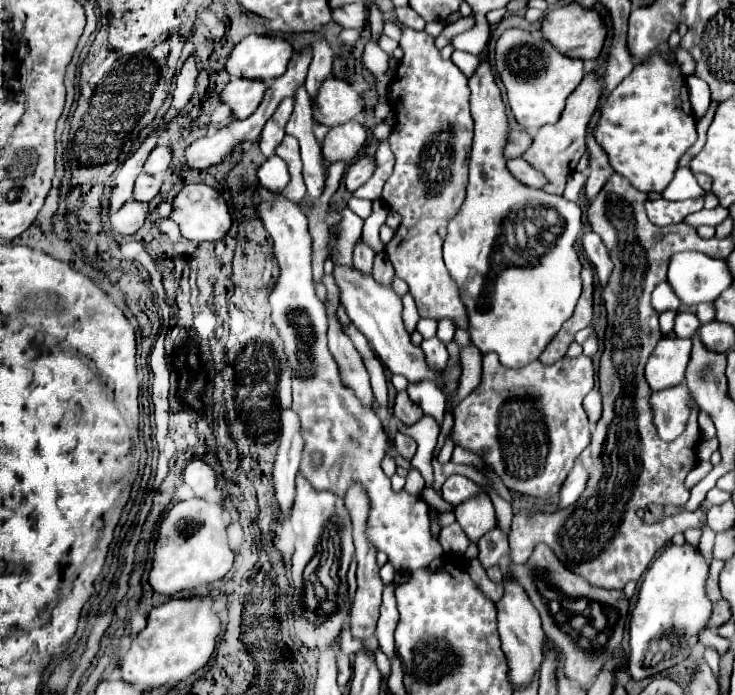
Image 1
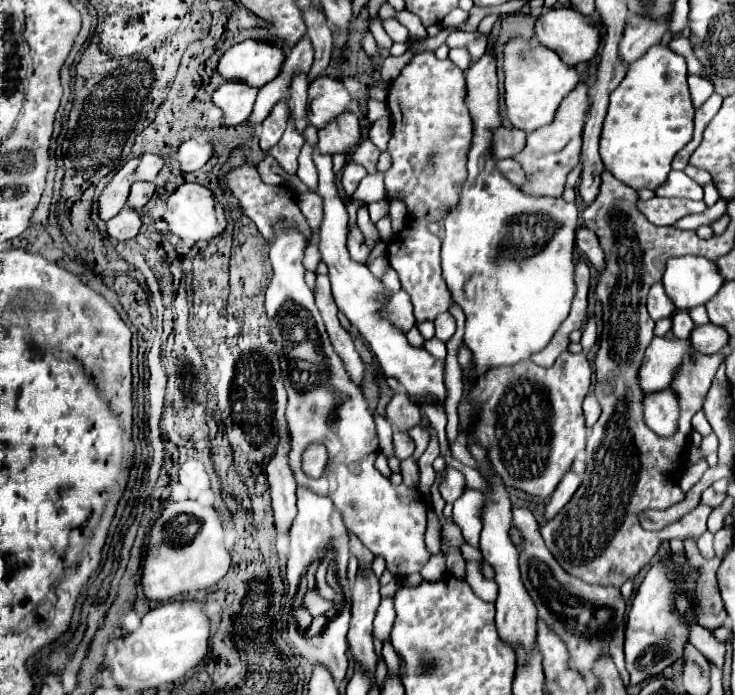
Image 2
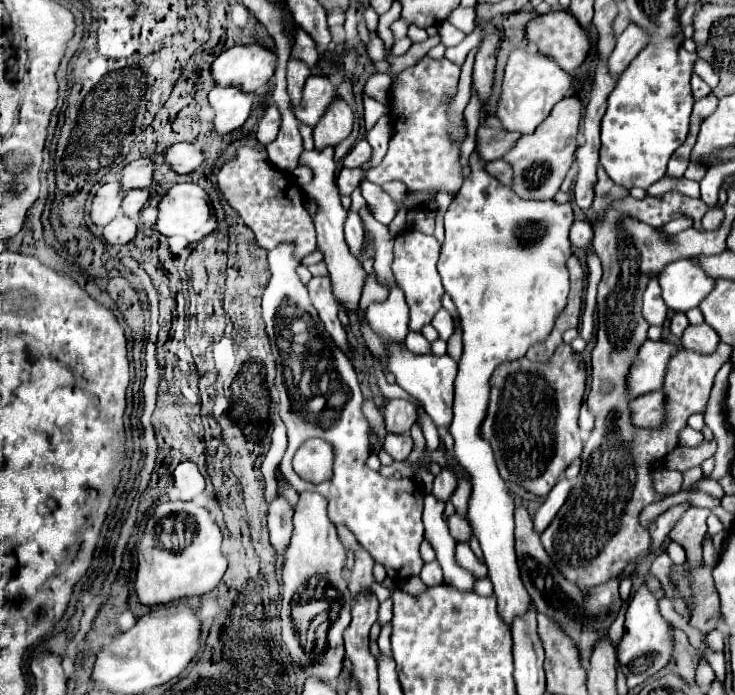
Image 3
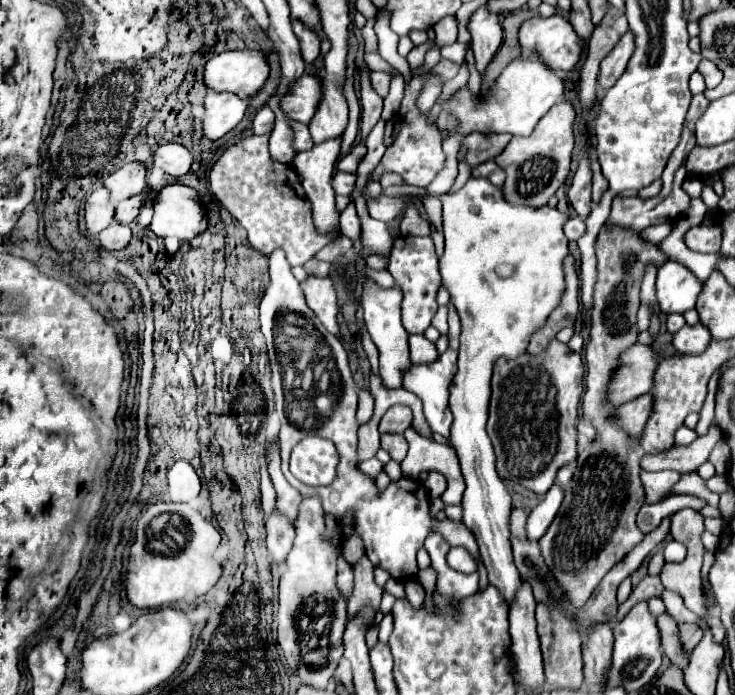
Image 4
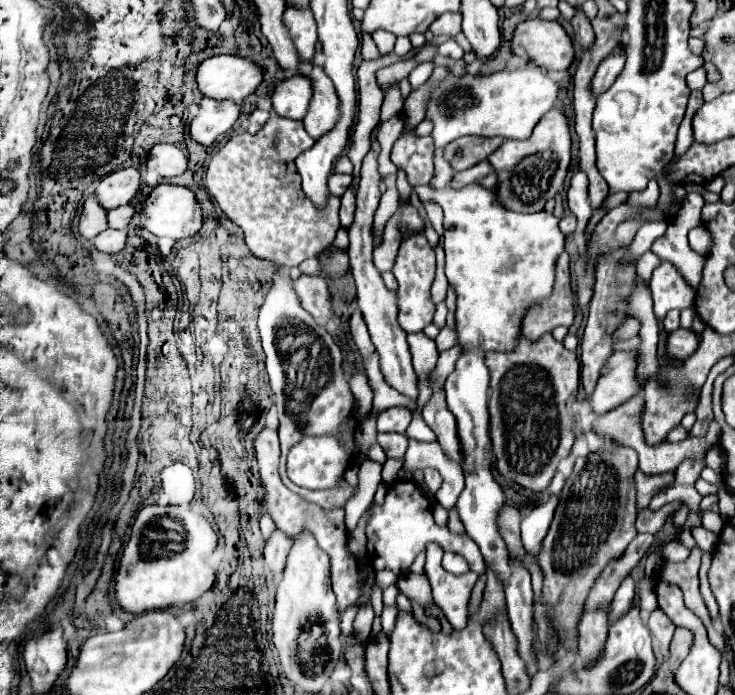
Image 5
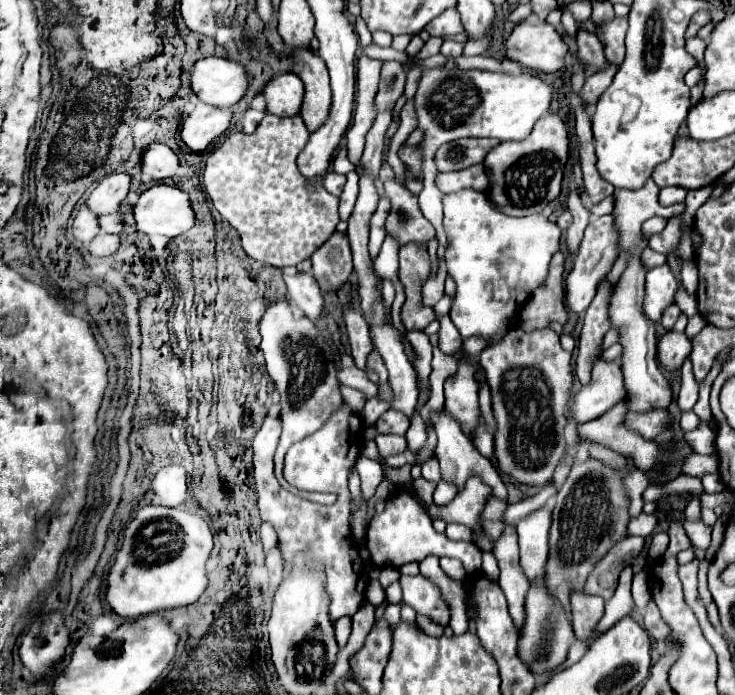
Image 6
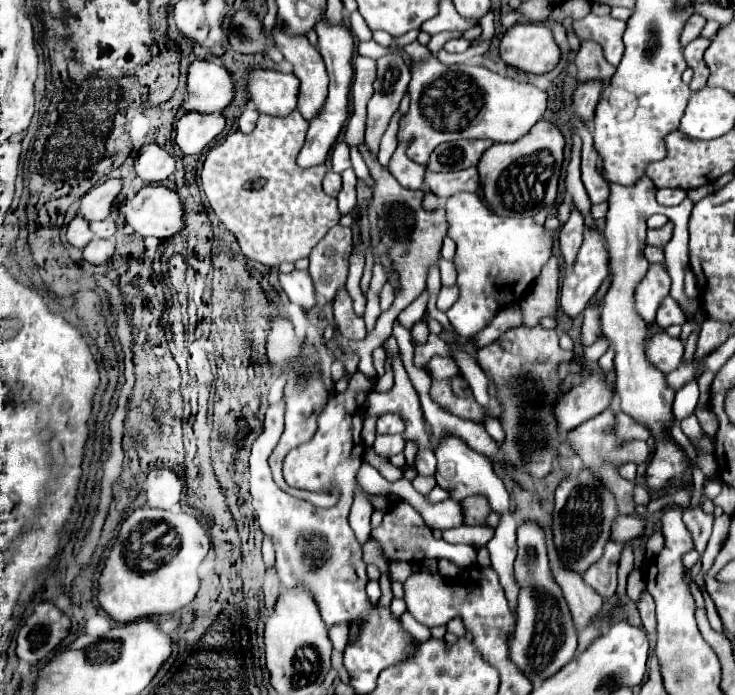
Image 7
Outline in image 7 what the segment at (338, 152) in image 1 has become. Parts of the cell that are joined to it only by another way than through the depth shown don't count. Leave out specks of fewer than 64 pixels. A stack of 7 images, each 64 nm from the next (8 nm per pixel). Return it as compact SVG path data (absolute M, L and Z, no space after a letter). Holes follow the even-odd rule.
M276 26L272 40L278 44L284 58L294 66L294 76L300 80L298 112L310 122L320 114L328 96L328 74L324 60L306 36L286 36L282 28Z

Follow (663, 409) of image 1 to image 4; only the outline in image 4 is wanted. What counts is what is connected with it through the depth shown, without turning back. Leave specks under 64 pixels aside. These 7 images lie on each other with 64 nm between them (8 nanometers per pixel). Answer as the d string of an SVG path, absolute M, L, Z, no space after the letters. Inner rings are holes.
M644 394L642 398L636 398L636 400L630 400L630 402L622 404L614 412L616 424L622 426L632 438L636 438L644 430L644 426L648 422L648 416L652 414L652 402L654 402L654 396Z

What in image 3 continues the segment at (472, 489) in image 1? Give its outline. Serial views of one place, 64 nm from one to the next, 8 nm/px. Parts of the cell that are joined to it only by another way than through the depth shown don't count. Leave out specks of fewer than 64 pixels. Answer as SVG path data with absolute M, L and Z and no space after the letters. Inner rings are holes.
M442 470L436 480L434 480L434 488L432 488L432 494L438 498L438 500L444 500L448 502L456 490L458 482L452 482L452 472L448 470Z

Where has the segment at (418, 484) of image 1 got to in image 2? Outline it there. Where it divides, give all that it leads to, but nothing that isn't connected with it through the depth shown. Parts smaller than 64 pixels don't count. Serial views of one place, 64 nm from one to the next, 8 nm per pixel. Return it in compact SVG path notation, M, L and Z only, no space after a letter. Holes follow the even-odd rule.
M408 458L408 460L402 462L402 476L404 476L404 484L406 484L408 488L418 488L420 470L418 470L418 466L412 462L412 458Z

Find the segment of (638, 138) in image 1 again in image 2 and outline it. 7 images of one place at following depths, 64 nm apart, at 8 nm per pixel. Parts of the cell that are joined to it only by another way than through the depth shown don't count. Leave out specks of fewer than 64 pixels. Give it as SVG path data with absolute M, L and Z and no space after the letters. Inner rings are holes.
M656 44L640 60L630 64L626 78L610 94L610 106L600 134L600 156L604 160L606 170L634 190L642 190L642 188L656 190L668 178L676 152L680 152L688 144L688 140L692 140L694 106L690 100L686 78L688 78L686 60L674 54L672 50L668 50L668 46Z

